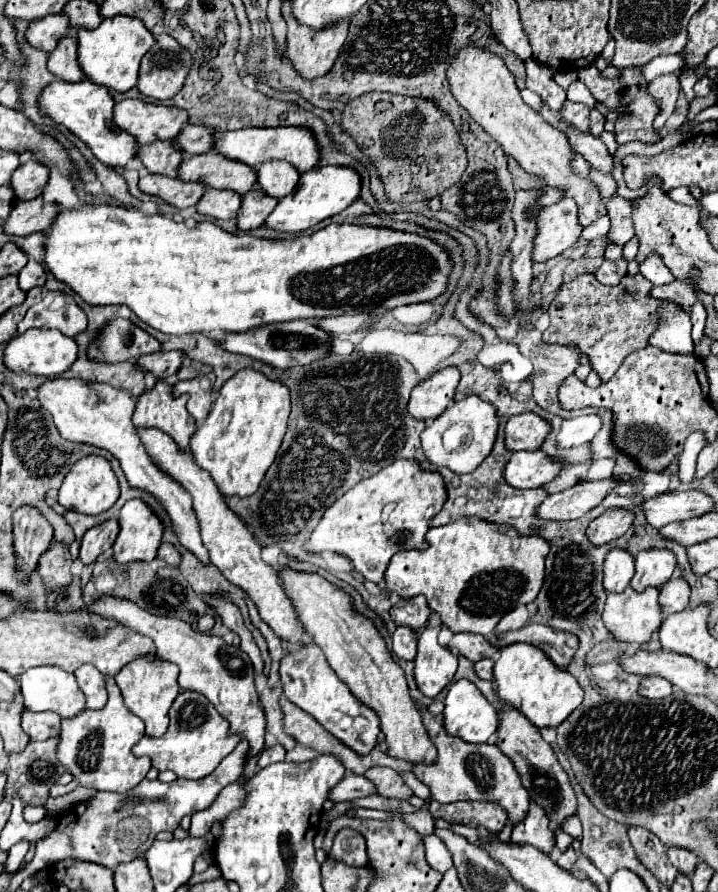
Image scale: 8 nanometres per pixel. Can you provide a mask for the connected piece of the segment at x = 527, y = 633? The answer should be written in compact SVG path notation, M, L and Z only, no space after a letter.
M528 624L522 630L500 634L498 638L490 638L494 646L508 646L514 642L528 642L538 648L542 648L552 662L556 662L560 668L566 668L578 650L578 636L570 632L554 632L550 626L542 624Z

